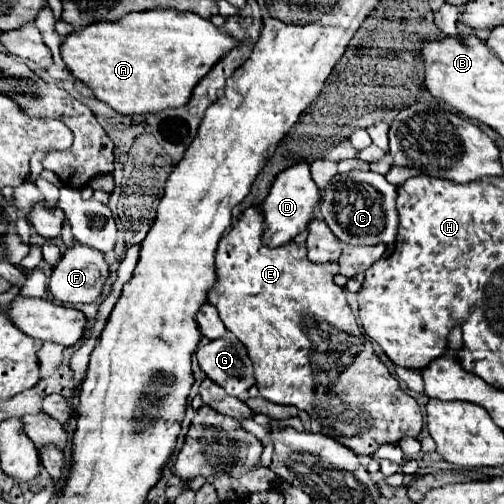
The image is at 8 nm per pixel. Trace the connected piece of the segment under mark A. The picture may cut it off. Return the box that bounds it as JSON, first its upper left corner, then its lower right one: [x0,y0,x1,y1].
[60,8,236,114]

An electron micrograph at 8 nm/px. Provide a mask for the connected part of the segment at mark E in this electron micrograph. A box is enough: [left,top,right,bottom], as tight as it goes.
[208,206,422,454]

